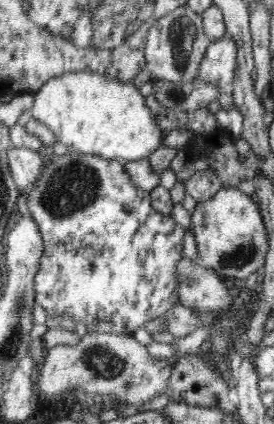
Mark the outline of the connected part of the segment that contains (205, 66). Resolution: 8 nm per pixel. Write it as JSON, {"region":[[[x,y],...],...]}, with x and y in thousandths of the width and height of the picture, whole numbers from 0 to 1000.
{"region":[[[828,80],[774,94],[730,149],[723,184],[796,205],[847,198],[861,167],[861,99]]]}

